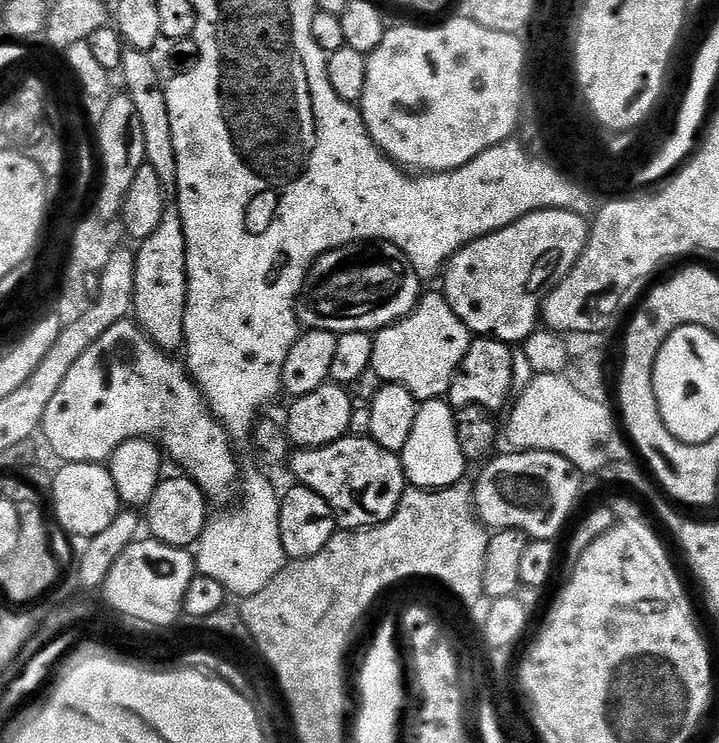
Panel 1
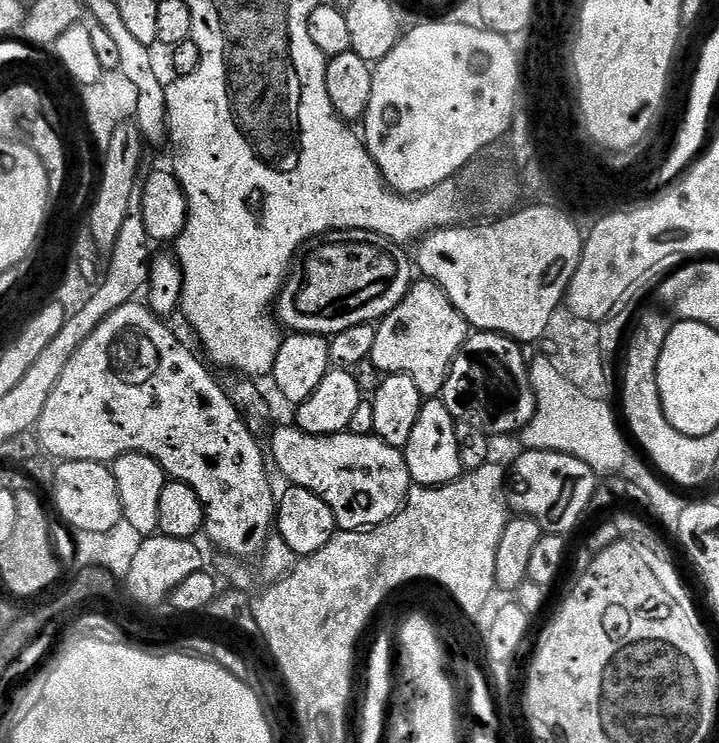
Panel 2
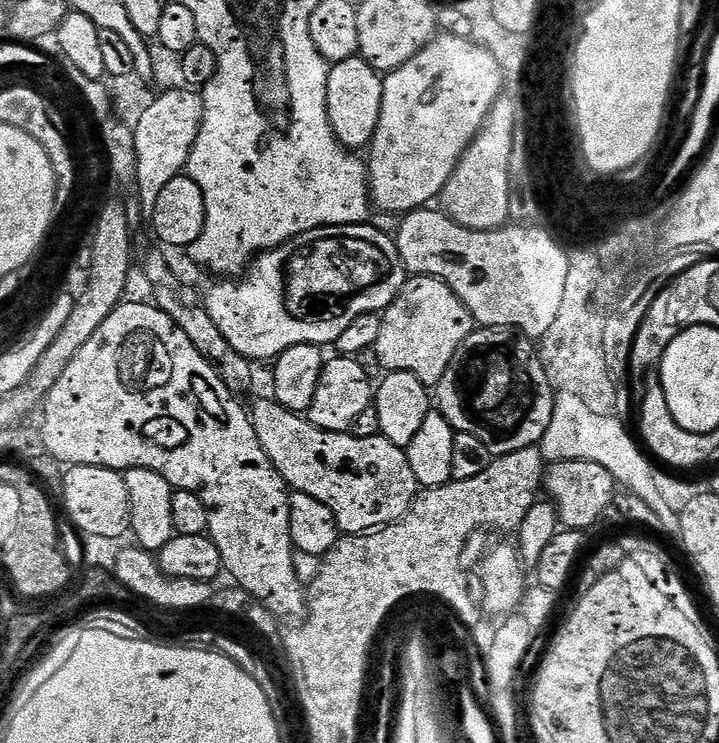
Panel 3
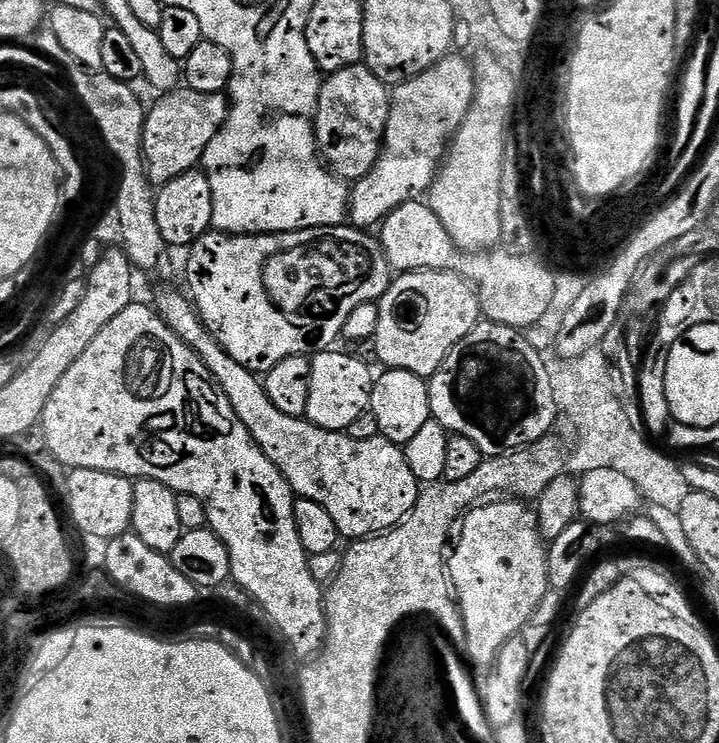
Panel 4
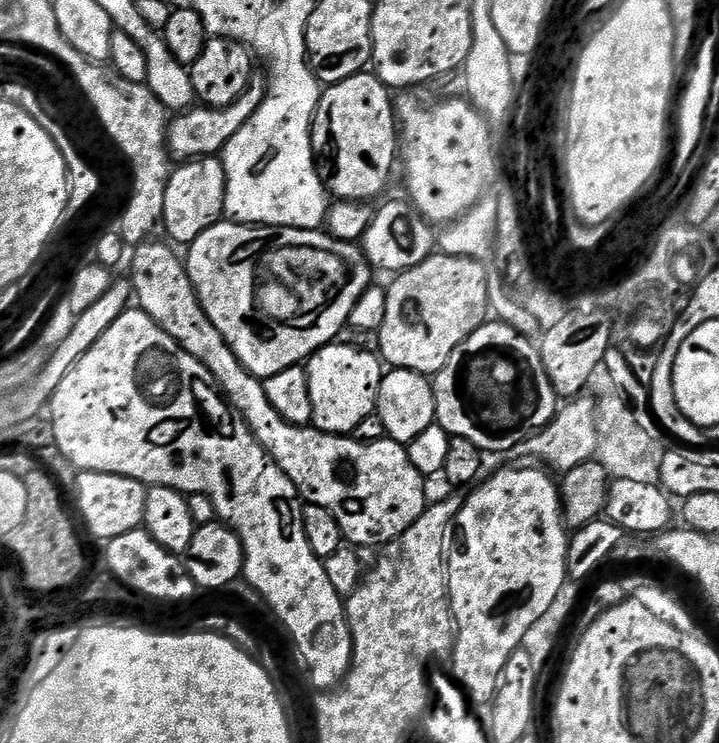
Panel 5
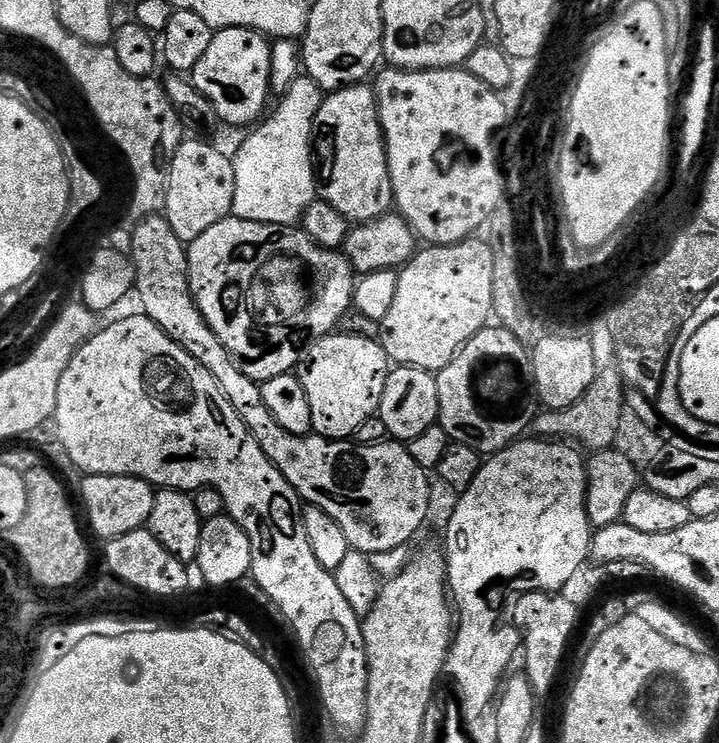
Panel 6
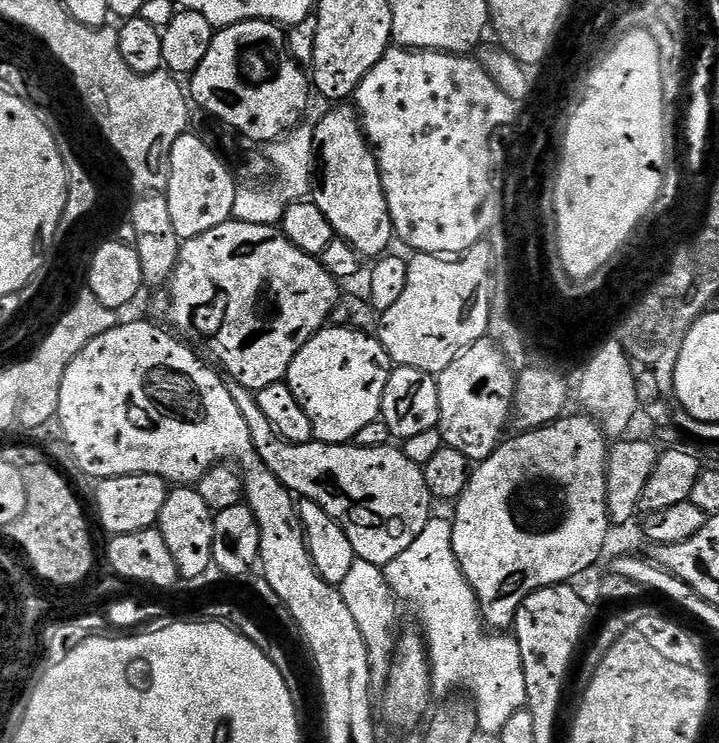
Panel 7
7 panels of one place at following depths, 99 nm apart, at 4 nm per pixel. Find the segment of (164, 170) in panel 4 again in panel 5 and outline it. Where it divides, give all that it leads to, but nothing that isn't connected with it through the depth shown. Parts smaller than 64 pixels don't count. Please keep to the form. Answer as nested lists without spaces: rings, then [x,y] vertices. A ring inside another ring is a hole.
[[[253,79],[248,90],[230,106],[225,108],[210,108],[207,106],[193,106],[187,111],[171,117],[168,126],[168,151],[173,157],[177,156],[177,161],[187,162],[195,160],[201,156],[216,156],[223,153],[224,148],[250,122],[250,118],[258,110],[258,106],[264,101],[266,84],[263,79]]]

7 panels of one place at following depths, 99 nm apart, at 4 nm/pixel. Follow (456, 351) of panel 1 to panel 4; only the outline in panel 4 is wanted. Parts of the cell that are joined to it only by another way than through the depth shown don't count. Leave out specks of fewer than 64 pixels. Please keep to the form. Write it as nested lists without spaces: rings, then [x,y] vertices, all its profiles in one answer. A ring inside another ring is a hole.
[[[430,270],[397,275],[379,300],[376,358],[385,369],[406,370],[430,378],[446,362],[450,350],[481,323],[480,293],[457,272]]]

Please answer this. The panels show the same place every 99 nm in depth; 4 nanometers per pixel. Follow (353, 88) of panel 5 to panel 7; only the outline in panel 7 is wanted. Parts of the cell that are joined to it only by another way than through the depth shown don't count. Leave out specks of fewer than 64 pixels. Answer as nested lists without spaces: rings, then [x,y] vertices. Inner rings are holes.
[[[332,106],[314,126],[316,162],[312,203],[326,214],[333,233],[345,240],[361,257],[379,258],[394,244],[390,206],[382,190],[380,167],[372,148],[364,137],[360,114],[352,106]]]

